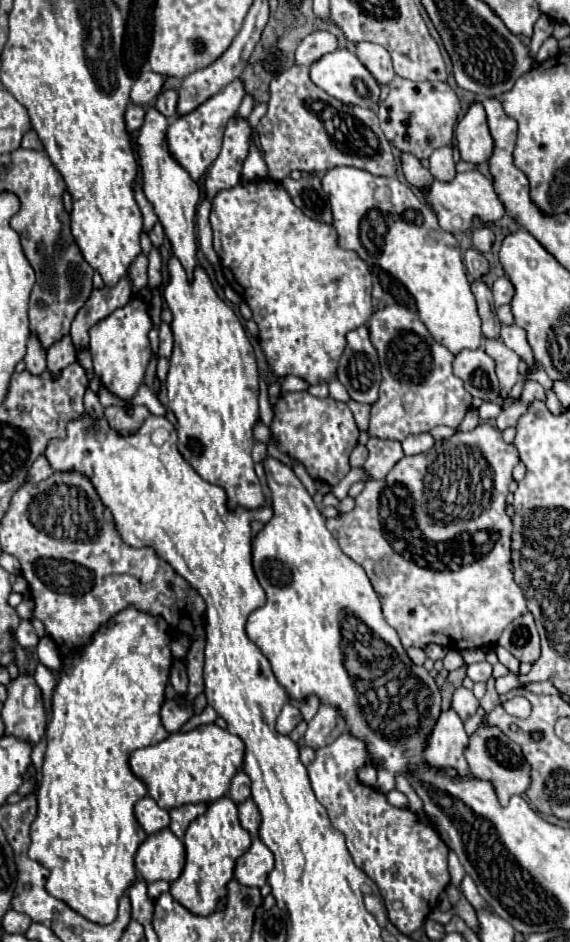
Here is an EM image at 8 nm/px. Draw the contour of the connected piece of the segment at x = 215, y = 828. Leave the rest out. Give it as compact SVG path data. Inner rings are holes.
M223 796L211 802L207 806L207 812L197 816L189 824L183 836L183 844L187 850L187 864L179 880L171 884L171 896L185 908L189 908L189 912L207 916L213 910L221 908L221 898L225 896L225 884L233 878L235 860L249 848L251 834L243 830L243 826L239 824L237 804L229 796Z

